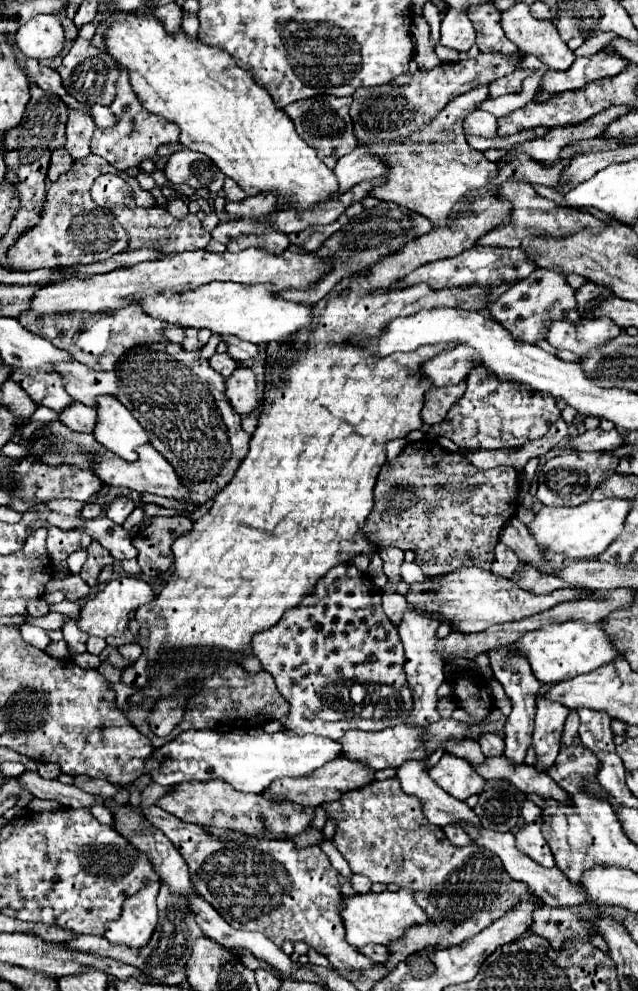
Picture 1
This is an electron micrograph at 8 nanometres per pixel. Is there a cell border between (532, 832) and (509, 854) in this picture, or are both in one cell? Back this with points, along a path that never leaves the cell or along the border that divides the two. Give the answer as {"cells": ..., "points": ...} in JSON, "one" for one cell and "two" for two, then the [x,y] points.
{"cells":"two","points":[[514,834],[516,846],[526,856],[532,858],[534,862],[538,862],[538,864],[546,868],[553,868],[556,865]]}

